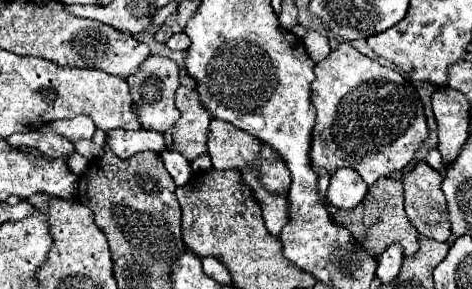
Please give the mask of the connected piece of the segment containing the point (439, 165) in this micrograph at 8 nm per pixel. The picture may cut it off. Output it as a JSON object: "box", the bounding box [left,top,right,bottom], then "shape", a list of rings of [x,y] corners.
{"box":[427,149,447,173],"shape":[[[431,149],[431,151],[429,151],[429,155],[427,155],[427,163],[429,163],[433,169],[437,169],[439,173],[443,173],[443,171],[447,169],[447,163],[443,161],[443,157],[441,157],[441,153],[439,153],[437,149]]]}

